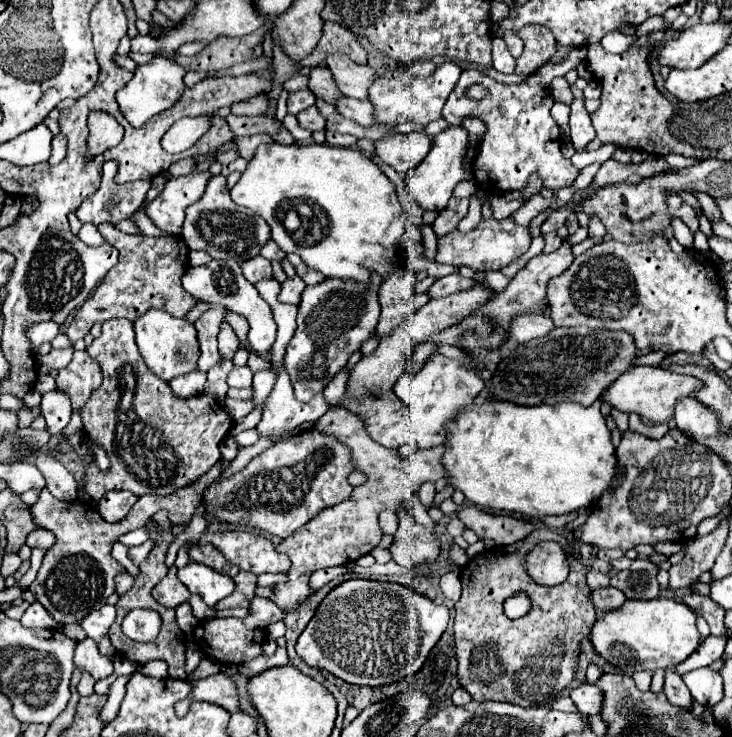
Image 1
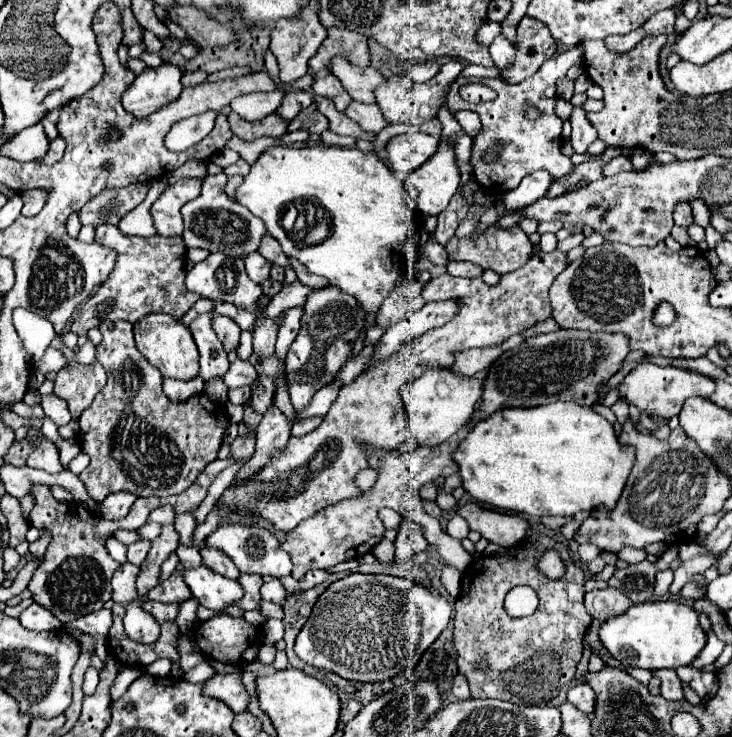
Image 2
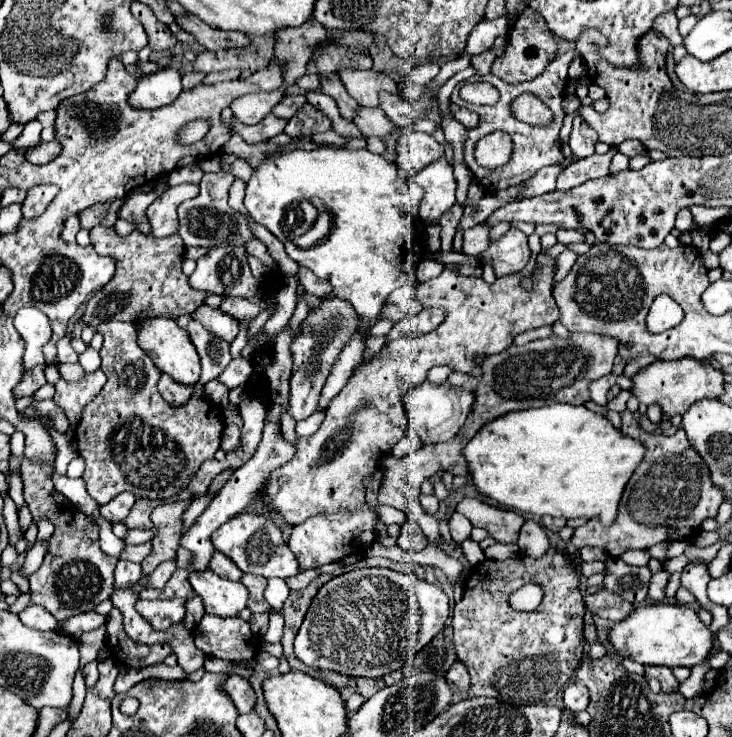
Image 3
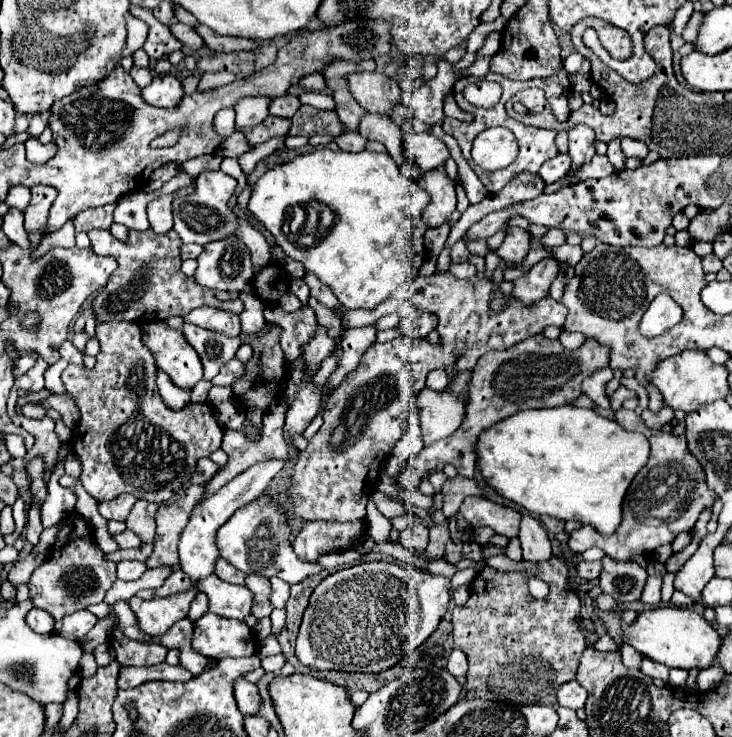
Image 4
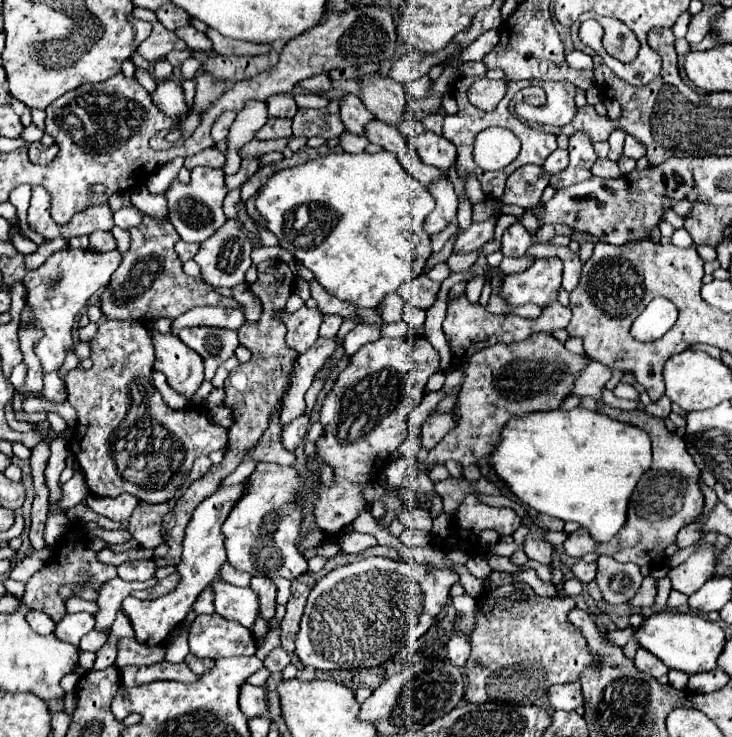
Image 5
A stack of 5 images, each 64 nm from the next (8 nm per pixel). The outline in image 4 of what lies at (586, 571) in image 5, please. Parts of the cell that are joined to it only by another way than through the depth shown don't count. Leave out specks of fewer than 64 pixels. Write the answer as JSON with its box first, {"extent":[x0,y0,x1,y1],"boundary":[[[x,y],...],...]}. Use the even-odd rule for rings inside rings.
{"extent":[578,562,602,580],"boundary":[[[578,562],[578,576],[580,580],[592,580],[596,576],[600,576],[600,568],[602,568],[602,562]]]}

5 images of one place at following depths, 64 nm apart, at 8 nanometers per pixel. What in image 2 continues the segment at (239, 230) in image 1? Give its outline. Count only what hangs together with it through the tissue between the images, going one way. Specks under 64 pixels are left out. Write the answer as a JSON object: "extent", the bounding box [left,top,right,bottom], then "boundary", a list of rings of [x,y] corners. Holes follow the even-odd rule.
{"extent":[182,172,266,258],"boundary":[[[224,172],[216,176],[208,174],[204,178],[202,194],[182,208],[182,218],[184,218],[182,238],[186,242],[186,248],[204,248],[208,252],[228,252],[228,256],[244,258],[246,254],[252,254],[258,250],[260,240],[266,234],[266,226],[260,218],[252,216],[248,208],[230,200],[230,196],[224,192],[224,186],[226,186]]]}

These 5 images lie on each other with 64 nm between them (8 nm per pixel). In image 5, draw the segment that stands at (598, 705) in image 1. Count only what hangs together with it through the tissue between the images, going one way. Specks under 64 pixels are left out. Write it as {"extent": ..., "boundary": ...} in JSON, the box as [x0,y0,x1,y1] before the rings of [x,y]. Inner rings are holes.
{"extent":[548,682,584,710],"boundary":[[[578,682],[548,688],[548,700],[554,710],[576,710],[578,706],[584,704],[584,696]]]}

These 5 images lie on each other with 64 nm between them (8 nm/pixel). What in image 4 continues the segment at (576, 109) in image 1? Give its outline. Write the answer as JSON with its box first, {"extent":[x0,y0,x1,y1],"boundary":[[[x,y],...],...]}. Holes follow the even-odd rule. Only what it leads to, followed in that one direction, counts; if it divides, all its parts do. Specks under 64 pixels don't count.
{"extent":[568,124,596,172],"boundary":[[[578,124],[576,128],[570,130],[570,150],[568,150],[568,154],[572,158],[572,170],[570,172],[576,172],[584,162],[588,162],[596,154],[592,128],[588,128],[586,124]]]}

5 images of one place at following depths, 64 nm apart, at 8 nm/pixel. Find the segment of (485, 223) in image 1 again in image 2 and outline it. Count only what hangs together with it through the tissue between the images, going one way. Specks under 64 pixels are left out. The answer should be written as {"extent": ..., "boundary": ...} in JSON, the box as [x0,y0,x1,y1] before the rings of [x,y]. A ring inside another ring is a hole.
{"extent":[444,226,532,274],"boundary":[[[490,226],[484,234],[474,236],[474,238],[468,238],[468,236],[456,238],[456,236],[452,236],[450,242],[444,248],[448,252],[448,262],[468,260],[468,262],[472,262],[472,264],[476,264],[484,270],[490,268],[498,274],[508,274],[508,272],[514,272],[514,270],[522,268],[532,256],[532,242],[520,226],[512,226],[512,228],[506,228],[506,230]]]}

